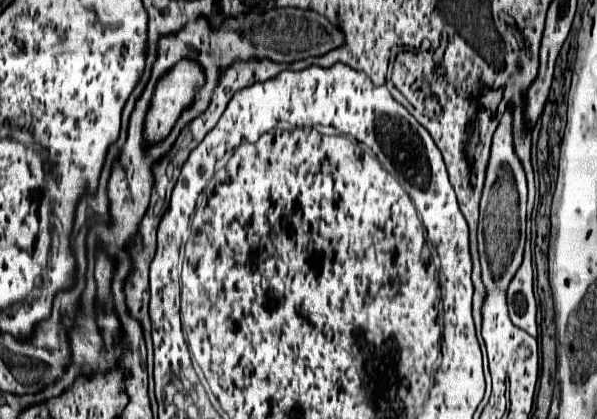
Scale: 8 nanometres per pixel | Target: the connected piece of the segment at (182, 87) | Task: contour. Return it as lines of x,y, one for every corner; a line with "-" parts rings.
180,60
176,66
170,68
170,72
166,72
158,80
156,96
152,96
152,102
150,102
150,108
146,112
146,120
144,120
144,146
154,146
154,144
162,142
172,132
180,114
194,104
196,90
204,84
204,80
206,80
204,70
194,60

